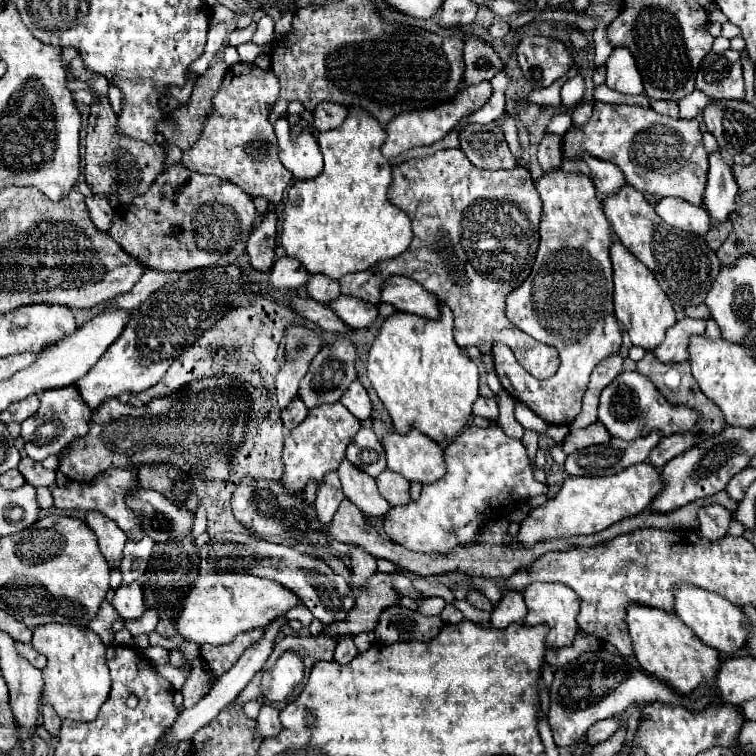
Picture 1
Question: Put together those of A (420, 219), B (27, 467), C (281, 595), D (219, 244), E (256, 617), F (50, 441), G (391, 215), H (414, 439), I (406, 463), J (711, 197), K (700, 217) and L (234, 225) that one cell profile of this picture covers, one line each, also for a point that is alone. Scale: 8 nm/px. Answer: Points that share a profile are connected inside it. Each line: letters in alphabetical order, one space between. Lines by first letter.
A
B
C E
D L
F
G
H I
J
K

